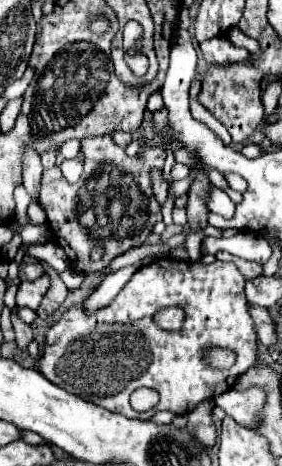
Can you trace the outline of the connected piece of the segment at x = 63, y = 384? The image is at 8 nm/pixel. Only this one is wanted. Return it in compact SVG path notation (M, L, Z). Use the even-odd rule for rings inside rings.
M160 258L136 270L106 308L86 316L82 304L78 304L54 322L46 334L44 354L36 368L66 392L126 418L150 420L158 410L168 410L178 416L188 414L202 400L216 398L230 390L236 378L256 360L258 340L254 334L254 322L248 314L244 282L244 276L232 262L216 260L212 264L202 264ZM166 306L182 306L186 310L186 320L180 332L164 332L154 326L152 316ZM206 346L234 350L238 360L236 366L230 370L208 368L202 362L202 348ZM142 386L154 388L160 394L160 402L148 412L136 412L130 406L130 394Z

